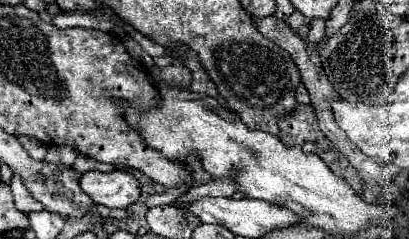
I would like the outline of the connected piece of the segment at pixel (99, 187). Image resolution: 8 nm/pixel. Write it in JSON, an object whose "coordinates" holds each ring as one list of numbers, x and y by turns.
{"coordinates":[[122,169,112,173,88,171,80,177,80,187,96,205,110,209,126,209,140,199,138,181]]}

